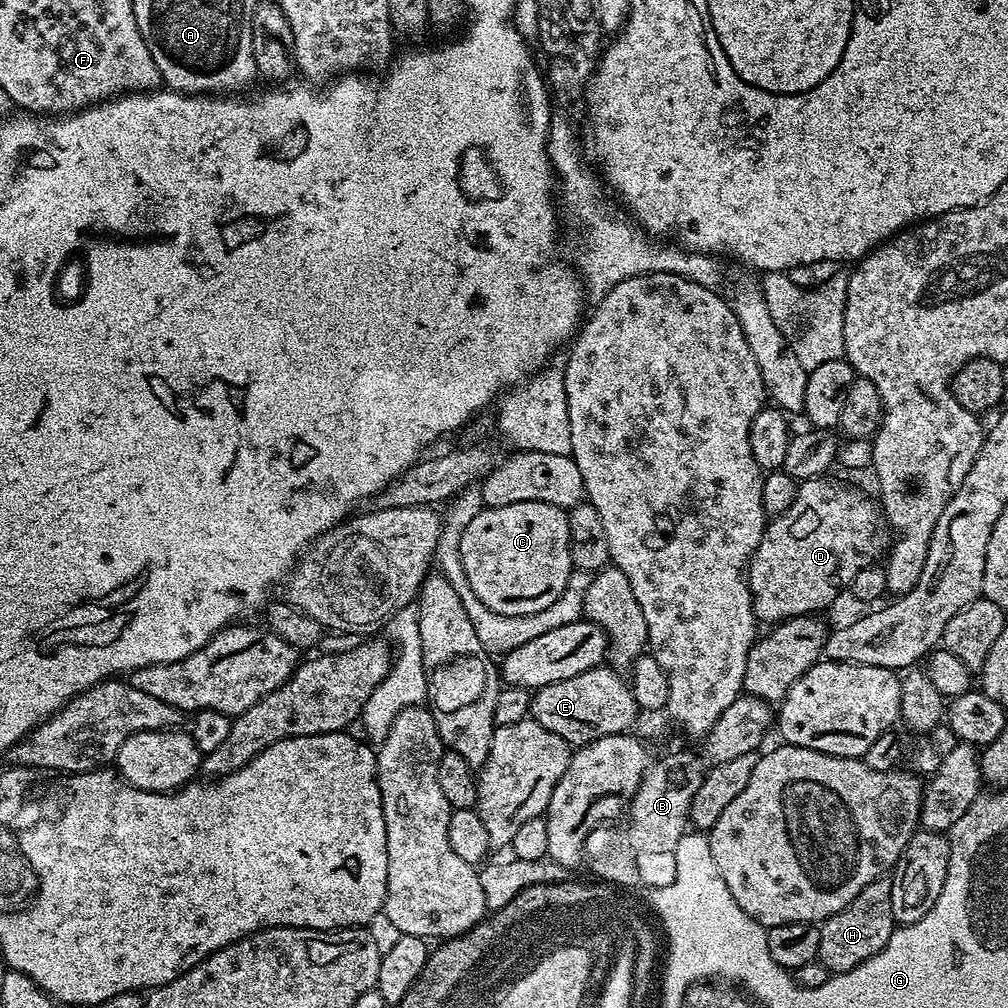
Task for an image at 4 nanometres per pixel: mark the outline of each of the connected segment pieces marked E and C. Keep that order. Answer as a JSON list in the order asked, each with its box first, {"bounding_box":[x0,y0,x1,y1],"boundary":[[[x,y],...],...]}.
[{"bounding_box":[530,666,638,746],"boundary":[[[601,666],[591,668],[574,678],[566,678],[562,682],[550,682],[550,686],[542,686],[532,692],[532,706],[530,709],[531,719],[536,720],[546,730],[558,734],[569,746],[579,746],[589,744],[598,738],[606,738],[610,734],[629,731],[638,717],[638,709],[634,702],[634,694],[630,687],[629,681],[624,680],[619,671],[611,666]]]},{"bounding_box":[462,502,573,615],"boundary":[[[514,502],[510,506],[498,506],[489,508],[487,506],[480,509],[480,513],[470,521],[470,526],[462,534],[462,567],[466,572],[466,579],[470,582],[470,587],[474,594],[478,596],[490,608],[498,614],[504,615],[528,615],[535,614],[540,610],[545,610],[555,599],[566,589],[567,579],[570,578],[573,567],[570,558],[570,526],[568,525],[568,513],[558,506],[550,506],[546,502]]]}]

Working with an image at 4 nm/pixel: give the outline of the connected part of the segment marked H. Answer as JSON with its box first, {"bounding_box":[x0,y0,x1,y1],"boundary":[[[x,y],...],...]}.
{"bounding_box":[818,874,897,973],"boundary":[[[885,874],[879,876],[862,894],[858,894],[838,914],[820,924],[820,941],[818,942],[818,959],[828,967],[829,973],[849,972],[862,962],[866,962],[874,954],[878,954],[890,942],[890,934],[897,928],[892,913],[890,894],[892,893],[892,877]]]}

